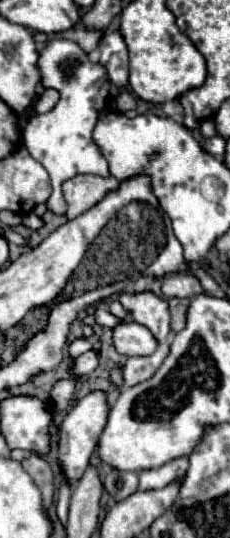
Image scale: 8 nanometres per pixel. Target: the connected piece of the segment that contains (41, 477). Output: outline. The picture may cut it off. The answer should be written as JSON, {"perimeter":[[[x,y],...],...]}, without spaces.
{"perimeter":[[[31,454],[27,460],[21,462],[25,472],[33,478],[33,482],[39,486],[41,494],[43,494],[43,506],[49,508],[53,502],[53,494],[55,494],[55,484],[53,484],[53,470],[51,466],[39,456],[39,454]]]}

